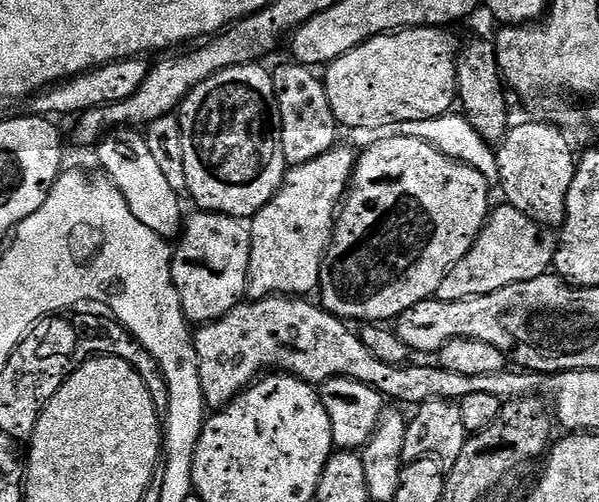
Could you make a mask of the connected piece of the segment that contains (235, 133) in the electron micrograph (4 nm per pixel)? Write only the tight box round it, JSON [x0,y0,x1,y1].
[177,63,289,219]

